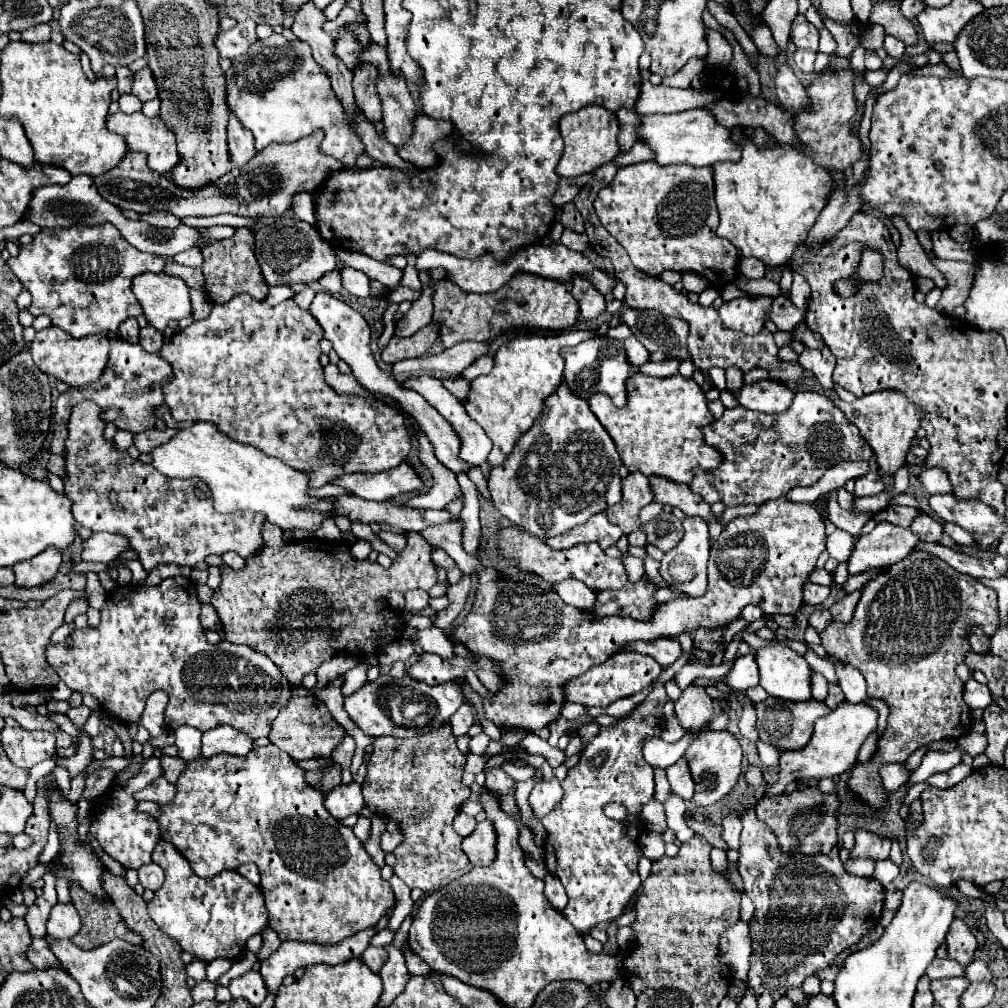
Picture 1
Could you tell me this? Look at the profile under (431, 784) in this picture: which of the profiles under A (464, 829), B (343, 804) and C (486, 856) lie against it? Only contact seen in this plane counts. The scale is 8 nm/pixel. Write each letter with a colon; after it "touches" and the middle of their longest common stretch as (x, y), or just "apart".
A: touches (453, 826)
B: touches (362, 795)
C: touches (463, 851)

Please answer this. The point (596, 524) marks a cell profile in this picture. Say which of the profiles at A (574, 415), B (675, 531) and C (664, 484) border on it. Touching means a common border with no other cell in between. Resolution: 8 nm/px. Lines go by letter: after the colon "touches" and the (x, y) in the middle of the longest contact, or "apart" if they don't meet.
A: touches (575, 526)
B: apart
C: apart

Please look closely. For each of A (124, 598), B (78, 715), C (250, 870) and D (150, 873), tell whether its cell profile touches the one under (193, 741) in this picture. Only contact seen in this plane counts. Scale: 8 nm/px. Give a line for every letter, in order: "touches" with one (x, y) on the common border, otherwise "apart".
A: touches (190, 725)
B: apart
C: apart
D: apart

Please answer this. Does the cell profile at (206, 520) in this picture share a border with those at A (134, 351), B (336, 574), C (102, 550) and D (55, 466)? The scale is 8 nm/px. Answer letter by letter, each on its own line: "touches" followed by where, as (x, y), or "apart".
A: touches (70, 414)
B: touches (261, 540)
C: touches (117, 534)
D: touches (64, 467)

